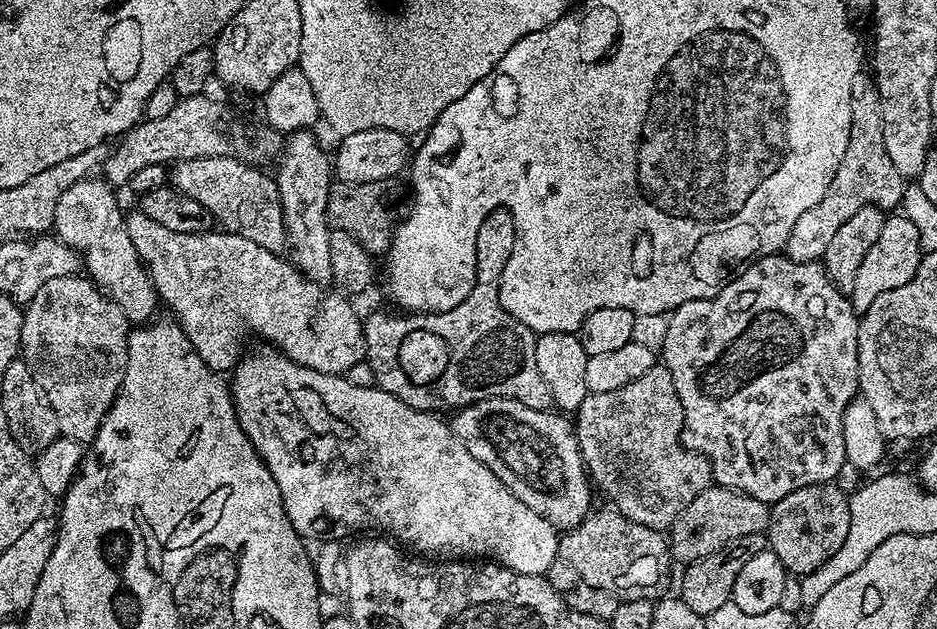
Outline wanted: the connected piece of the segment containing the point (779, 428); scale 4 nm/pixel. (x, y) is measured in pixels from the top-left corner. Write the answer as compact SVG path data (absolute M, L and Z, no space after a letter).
M784 254L762 256L759 260L751 261L743 271L733 275L724 287L716 289L710 298L686 302L672 309L662 345L662 364L672 376L674 390L682 406L684 427L680 430L680 439L689 452L707 458L712 468L712 479L719 487L745 492L748 496L758 498L758 502L771 506L786 498L786 494L794 494L794 490L802 486L827 484L834 480L847 458L842 436L843 412L858 396L860 386L859 329L860 316L852 309L851 299L832 285L824 273L823 263L794 262Z

